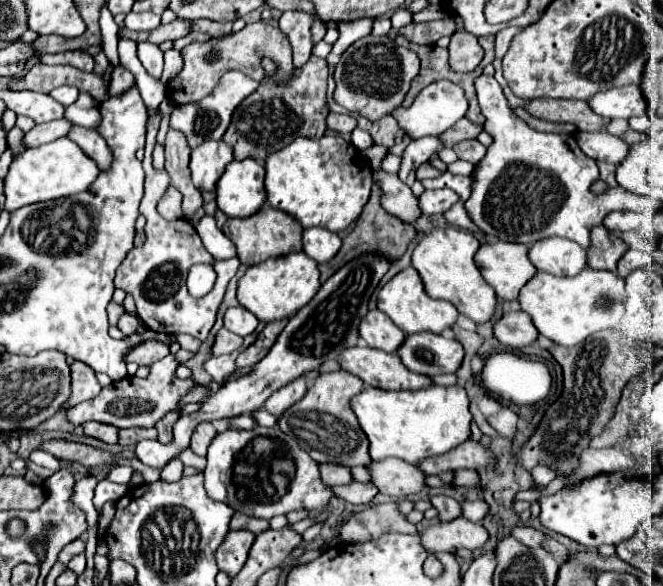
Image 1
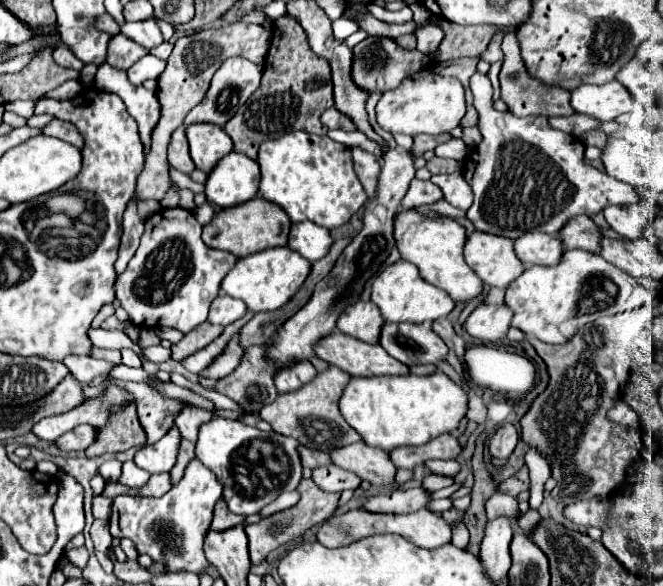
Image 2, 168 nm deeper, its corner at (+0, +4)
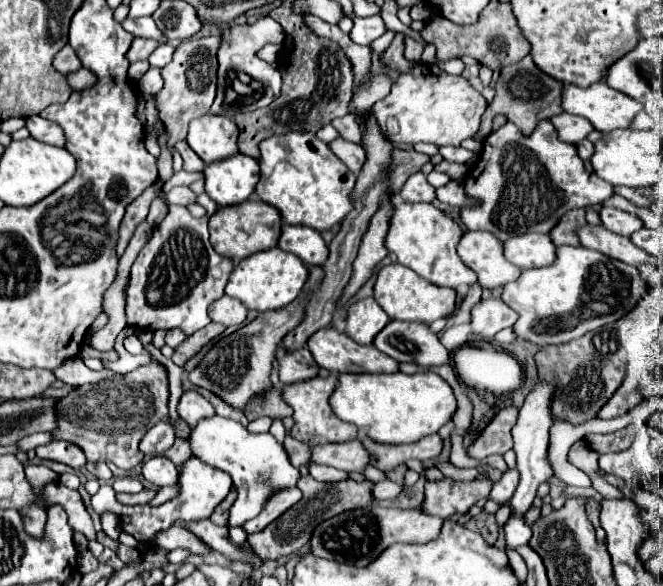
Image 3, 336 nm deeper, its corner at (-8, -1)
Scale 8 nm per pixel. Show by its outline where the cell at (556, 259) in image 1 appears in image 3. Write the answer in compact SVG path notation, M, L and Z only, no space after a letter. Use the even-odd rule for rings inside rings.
M522 234L504 242L504 254L520 268L542 268L556 260L556 246L548 234Z

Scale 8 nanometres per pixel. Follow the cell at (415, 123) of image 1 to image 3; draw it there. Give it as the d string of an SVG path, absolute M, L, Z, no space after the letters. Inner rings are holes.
M416 64L414 70L398 76L386 98L372 108L384 136L398 144L428 142L436 146L460 146L462 140L478 132L486 100L470 86L464 76L450 76L436 64Z

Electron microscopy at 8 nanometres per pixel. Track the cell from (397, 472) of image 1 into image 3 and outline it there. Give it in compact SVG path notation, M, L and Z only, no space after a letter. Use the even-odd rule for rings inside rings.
M350 440L344 444L312 446L312 462L334 466L344 472L364 472L370 466L370 454L362 440Z

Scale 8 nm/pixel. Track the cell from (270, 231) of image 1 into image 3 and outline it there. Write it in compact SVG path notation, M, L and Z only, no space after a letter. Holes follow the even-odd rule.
M248 200L244 204L220 208L210 218L210 242L212 242L214 250L218 254L230 258L232 262L242 262L244 258L248 258L256 252L270 250L270 248L278 246L280 234L282 234L280 212L274 206L264 204L262 200Z

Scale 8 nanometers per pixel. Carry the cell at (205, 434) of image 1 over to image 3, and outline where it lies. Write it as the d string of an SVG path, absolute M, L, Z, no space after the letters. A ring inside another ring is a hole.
M184 392L180 398L180 404L178 404L178 414L190 428L196 428L196 424L200 420L210 418L216 412L214 412L212 404L206 398L202 398L198 392Z

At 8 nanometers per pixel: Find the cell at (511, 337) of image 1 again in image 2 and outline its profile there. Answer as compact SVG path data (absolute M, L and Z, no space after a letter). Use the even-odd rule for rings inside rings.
M482 303L468 315L464 329L484 343L498 343L506 339L512 315L512 309L508 309L506 305Z

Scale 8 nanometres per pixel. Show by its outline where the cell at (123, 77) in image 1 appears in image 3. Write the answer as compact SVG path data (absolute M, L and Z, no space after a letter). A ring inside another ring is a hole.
M134 38L134 42L132 42L132 46L130 46L130 50L128 50L128 54L126 54L126 58L130 60L130 62L138 62L138 60L148 60L148 56L156 50L156 46L158 46L158 42L154 42L154 40L144 40L144 38Z

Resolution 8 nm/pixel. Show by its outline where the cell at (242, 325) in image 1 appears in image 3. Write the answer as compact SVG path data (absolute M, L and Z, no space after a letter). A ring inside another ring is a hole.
M222 296L218 302L214 302L210 306L212 322L220 322L224 326L242 324L246 320L246 316L248 316L248 308L230 296Z

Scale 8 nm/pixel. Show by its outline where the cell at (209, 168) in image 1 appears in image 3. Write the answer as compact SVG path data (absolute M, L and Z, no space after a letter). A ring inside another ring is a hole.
M204 114L190 122L186 142L206 162L218 162L238 154L238 126L226 116Z

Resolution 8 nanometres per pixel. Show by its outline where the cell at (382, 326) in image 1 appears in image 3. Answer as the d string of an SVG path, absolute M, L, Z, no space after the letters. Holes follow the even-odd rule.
M364 298L348 308L346 334L358 344L370 346L376 334L390 322L390 316L378 306L374 298Z

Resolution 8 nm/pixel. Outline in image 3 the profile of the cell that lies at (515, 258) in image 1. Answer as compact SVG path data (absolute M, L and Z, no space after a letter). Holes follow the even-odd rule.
M466 232L458 244L462 262L476 272L482 288L500 288L514 282L522 270L506 260L502 242L494 234Z

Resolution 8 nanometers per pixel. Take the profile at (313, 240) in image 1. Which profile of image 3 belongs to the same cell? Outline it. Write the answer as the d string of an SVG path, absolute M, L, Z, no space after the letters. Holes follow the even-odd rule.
M290 226L282 228L282 236L278 246L286 252L296 254L308 266L324 266L328 260L328 244L322 234L308 226Z

